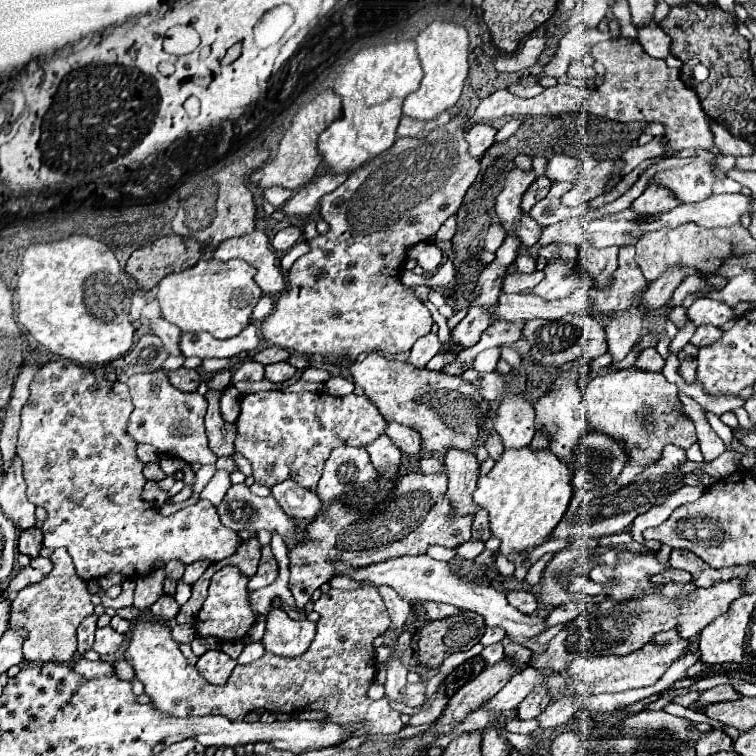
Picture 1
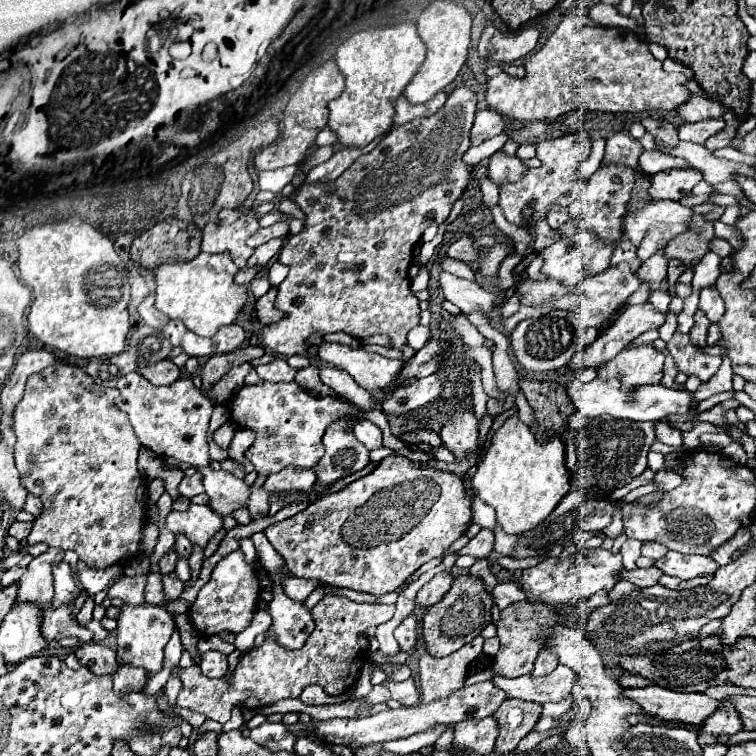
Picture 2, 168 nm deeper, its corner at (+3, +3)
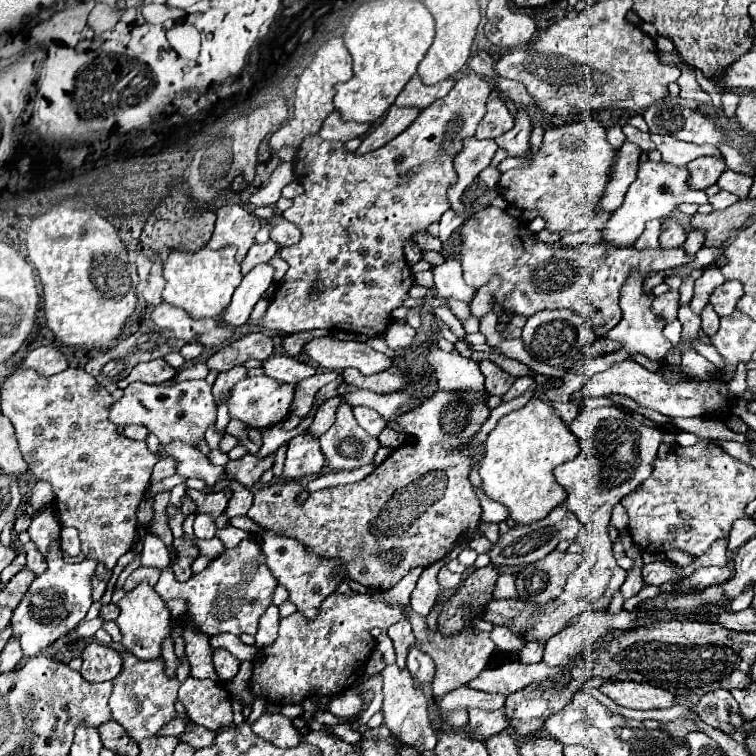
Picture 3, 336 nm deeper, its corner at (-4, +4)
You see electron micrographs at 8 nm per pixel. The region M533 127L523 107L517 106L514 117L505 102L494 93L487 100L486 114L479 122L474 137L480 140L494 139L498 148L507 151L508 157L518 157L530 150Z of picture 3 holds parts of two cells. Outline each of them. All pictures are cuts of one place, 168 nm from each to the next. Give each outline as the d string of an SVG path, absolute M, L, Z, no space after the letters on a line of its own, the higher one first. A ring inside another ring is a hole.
M490 95L486 103L486 114L479 122L474 137L477 139L494 139L506 134L515 126L515 118L505 106L505 102L496 96Z
M517 106L517 114L514 118L515 126L506 134L494 138L498 148L504 148L507 151L508 157L518 157L530 150L529 142L534 127L529 114L523 107Z

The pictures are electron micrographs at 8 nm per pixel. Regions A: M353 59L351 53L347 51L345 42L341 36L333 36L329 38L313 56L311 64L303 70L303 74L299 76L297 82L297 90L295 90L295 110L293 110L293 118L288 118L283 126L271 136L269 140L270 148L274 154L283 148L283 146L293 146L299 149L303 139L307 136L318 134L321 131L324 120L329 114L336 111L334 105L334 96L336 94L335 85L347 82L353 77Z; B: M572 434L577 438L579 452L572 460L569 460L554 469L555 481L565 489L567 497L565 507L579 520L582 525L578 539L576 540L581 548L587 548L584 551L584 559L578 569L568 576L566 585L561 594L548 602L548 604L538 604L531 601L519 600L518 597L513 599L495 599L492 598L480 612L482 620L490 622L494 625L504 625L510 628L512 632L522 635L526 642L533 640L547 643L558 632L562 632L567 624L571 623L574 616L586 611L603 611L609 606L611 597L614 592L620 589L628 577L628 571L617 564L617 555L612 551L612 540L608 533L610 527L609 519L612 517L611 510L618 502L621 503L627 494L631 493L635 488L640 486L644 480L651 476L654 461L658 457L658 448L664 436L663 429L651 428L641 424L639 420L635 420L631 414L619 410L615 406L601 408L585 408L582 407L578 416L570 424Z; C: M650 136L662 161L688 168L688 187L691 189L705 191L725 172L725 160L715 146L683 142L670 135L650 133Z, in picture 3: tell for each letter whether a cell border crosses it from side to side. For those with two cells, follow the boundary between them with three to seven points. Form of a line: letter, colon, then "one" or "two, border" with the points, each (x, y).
A: one
B: one
C: two, border (720, 156), (703, 155), (695, 158), (686, 167)

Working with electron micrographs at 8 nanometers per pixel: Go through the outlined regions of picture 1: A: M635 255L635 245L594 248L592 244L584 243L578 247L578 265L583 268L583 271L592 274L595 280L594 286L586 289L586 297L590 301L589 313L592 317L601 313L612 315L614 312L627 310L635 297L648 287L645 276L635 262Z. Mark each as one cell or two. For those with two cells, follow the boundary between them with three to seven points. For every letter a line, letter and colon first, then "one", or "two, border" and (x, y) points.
A: two, border (620, 247), (617, 251), (617, 263), (607, 283), (602, 286), (594, 285)

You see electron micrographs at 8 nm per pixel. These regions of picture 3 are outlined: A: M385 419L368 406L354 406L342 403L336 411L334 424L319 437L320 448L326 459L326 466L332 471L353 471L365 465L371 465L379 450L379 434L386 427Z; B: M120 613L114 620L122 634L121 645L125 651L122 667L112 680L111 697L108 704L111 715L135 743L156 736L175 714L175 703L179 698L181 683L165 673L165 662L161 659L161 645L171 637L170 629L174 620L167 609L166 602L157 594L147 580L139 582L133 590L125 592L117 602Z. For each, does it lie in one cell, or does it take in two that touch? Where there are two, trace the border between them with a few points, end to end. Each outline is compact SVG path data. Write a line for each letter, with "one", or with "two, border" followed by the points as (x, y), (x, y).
A: two, border (353, 407), (352, 412), (356, 421), (369, 435), (376, 438)
B: two, border (125, 651), (131, 651), (140, 658), (159, 657)

